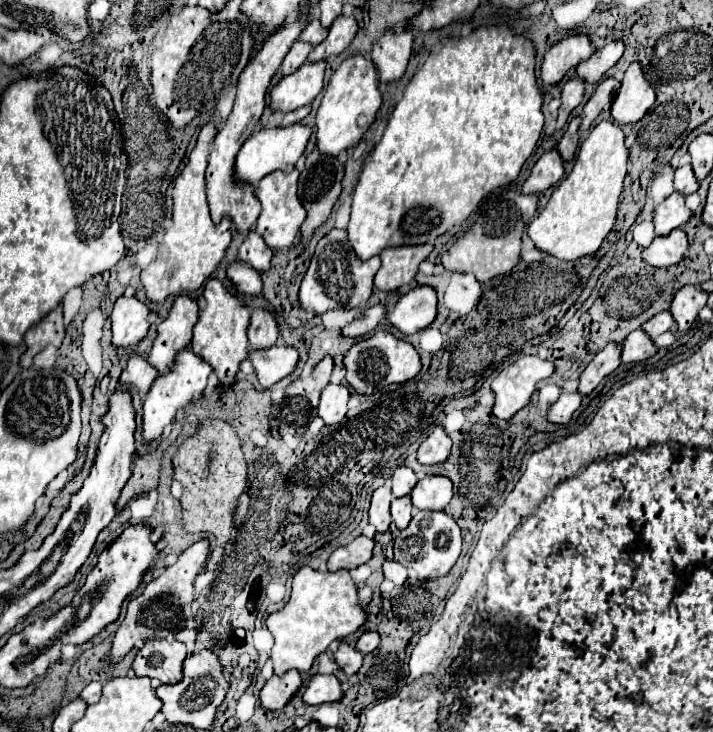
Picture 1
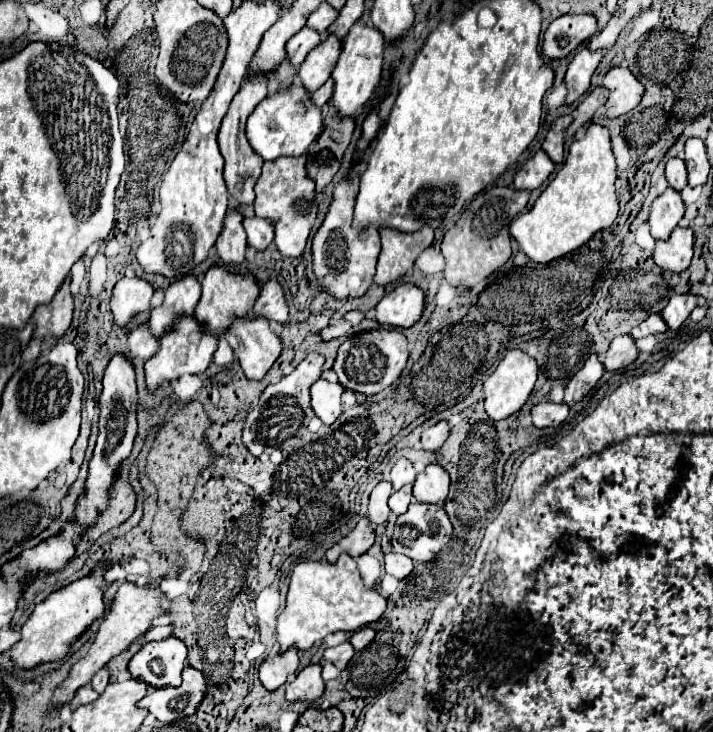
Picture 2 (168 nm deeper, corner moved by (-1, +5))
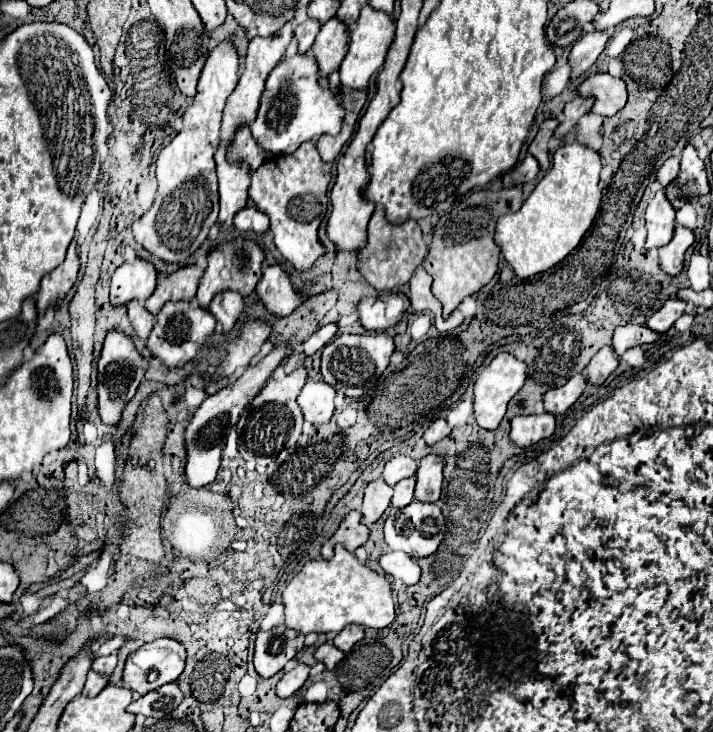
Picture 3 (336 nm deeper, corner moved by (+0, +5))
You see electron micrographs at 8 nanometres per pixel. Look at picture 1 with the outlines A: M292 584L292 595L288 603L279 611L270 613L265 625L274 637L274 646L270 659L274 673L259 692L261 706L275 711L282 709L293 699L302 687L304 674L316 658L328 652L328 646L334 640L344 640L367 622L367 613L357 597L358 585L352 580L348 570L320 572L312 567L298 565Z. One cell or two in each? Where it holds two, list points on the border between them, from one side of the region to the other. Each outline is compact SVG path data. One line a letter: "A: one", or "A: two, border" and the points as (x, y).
A: two, border (275, 674), (281, 676), (291, 668), (294, 668), (300, 674)

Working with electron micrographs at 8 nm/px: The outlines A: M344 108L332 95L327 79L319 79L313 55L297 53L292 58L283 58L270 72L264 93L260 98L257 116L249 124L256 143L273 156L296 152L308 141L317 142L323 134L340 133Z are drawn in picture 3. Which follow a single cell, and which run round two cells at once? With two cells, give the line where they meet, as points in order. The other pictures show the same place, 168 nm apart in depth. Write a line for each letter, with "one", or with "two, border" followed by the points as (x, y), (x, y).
A: one

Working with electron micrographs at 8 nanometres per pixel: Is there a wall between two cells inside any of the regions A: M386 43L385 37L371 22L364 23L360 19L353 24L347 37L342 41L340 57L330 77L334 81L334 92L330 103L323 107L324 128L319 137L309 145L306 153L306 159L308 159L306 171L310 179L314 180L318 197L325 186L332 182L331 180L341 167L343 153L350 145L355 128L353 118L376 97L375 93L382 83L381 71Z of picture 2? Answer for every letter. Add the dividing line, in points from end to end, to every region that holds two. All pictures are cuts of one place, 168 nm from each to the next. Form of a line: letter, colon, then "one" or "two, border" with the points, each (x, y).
A: two, border (329, 103), (337, 110), (337, 115), (340, 118), (352, 118)

